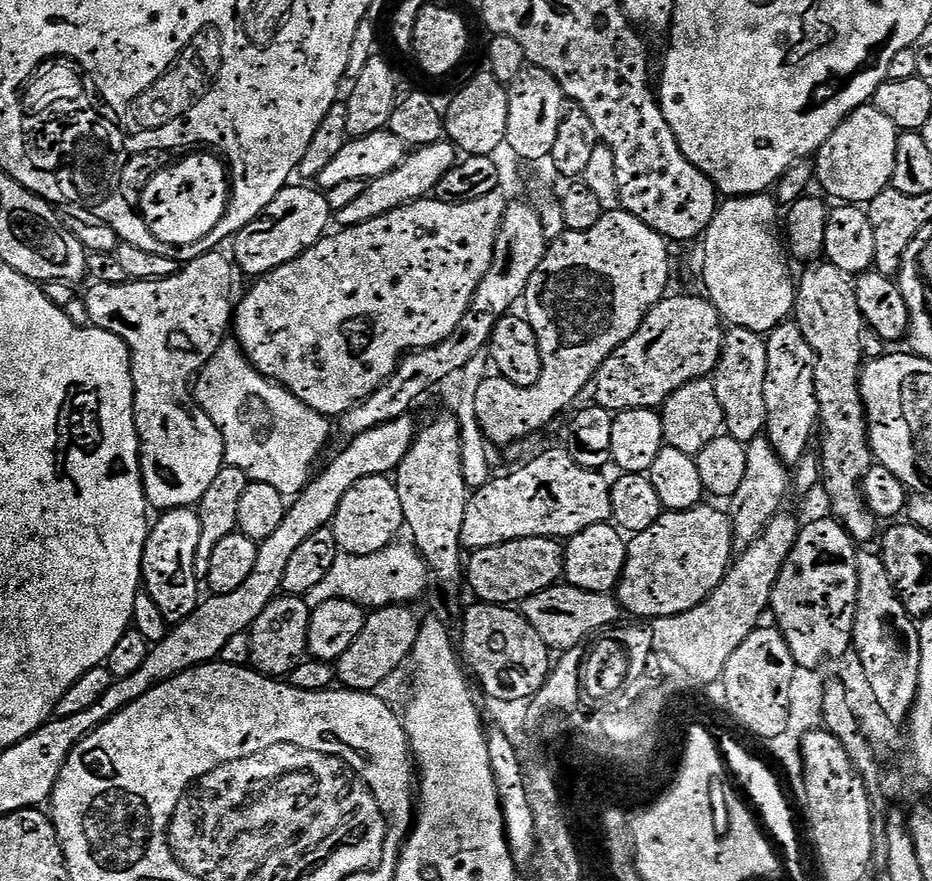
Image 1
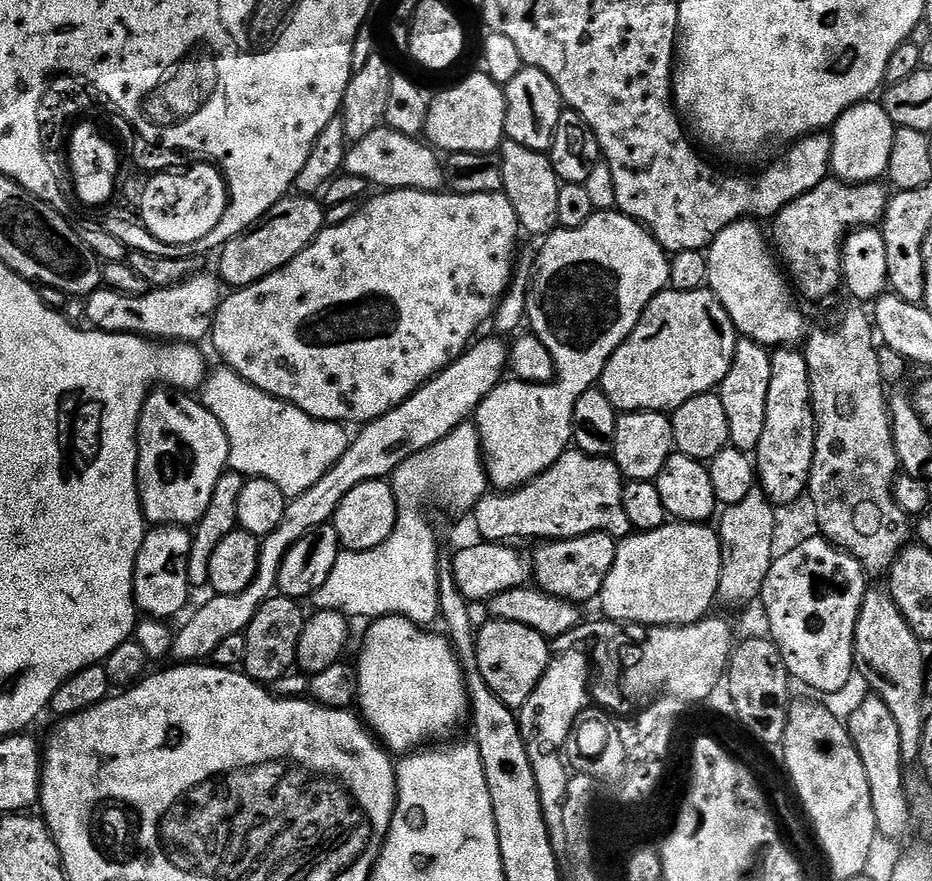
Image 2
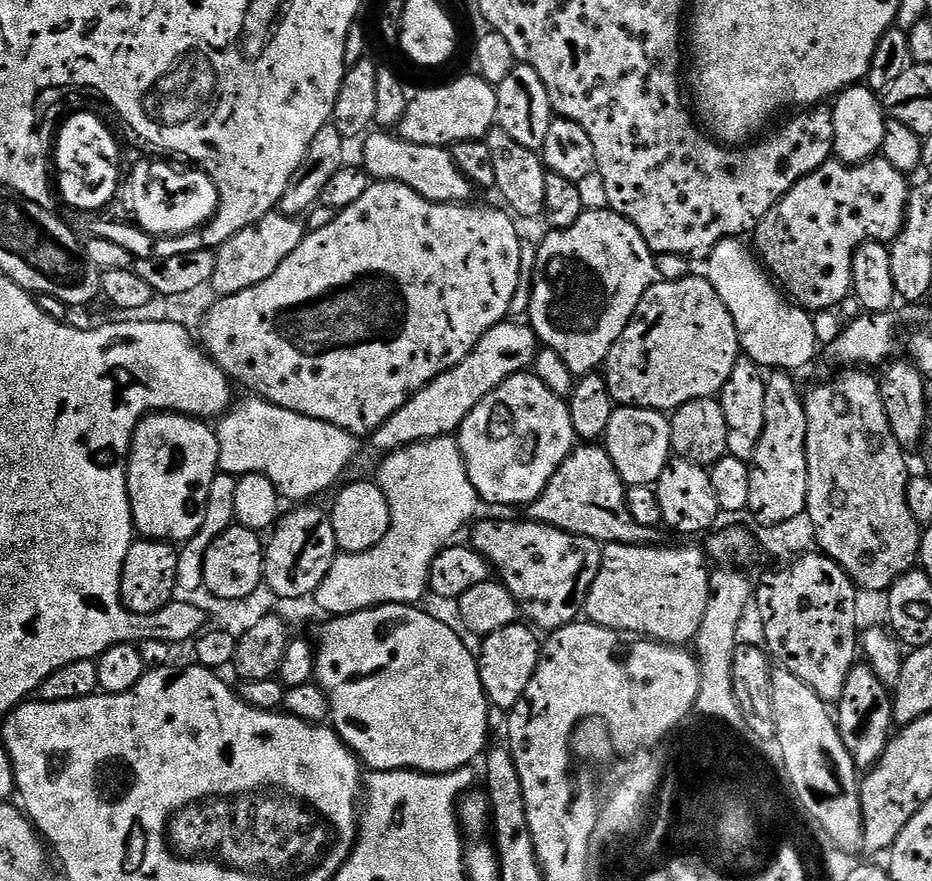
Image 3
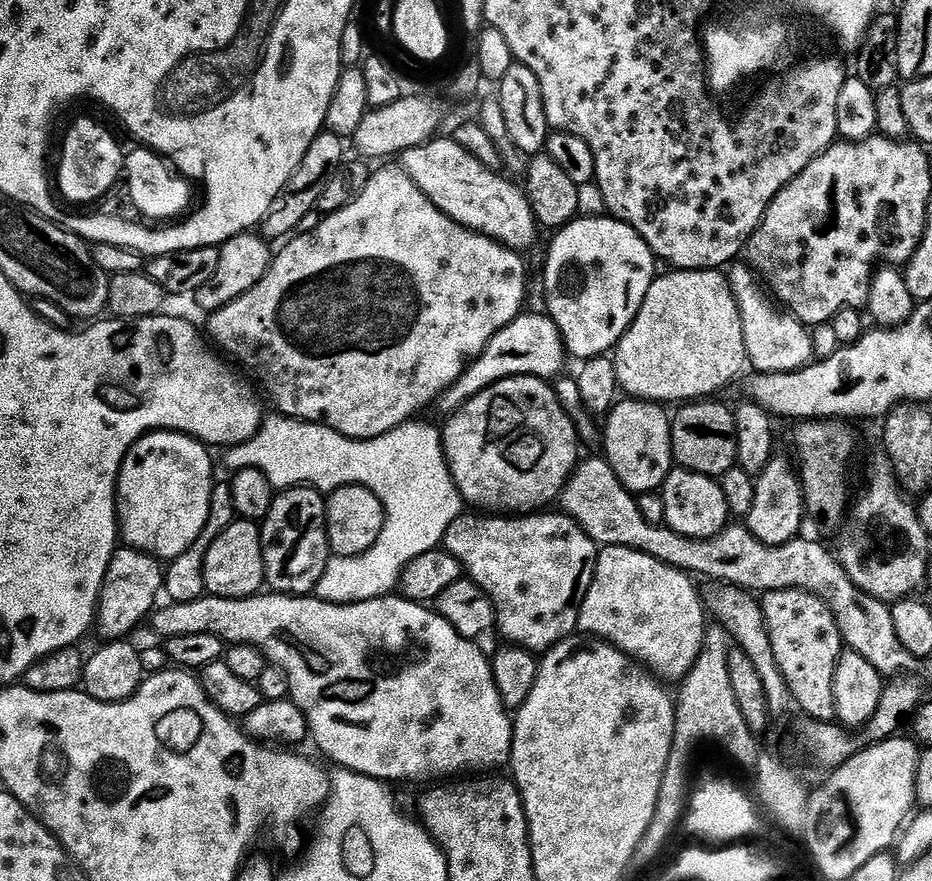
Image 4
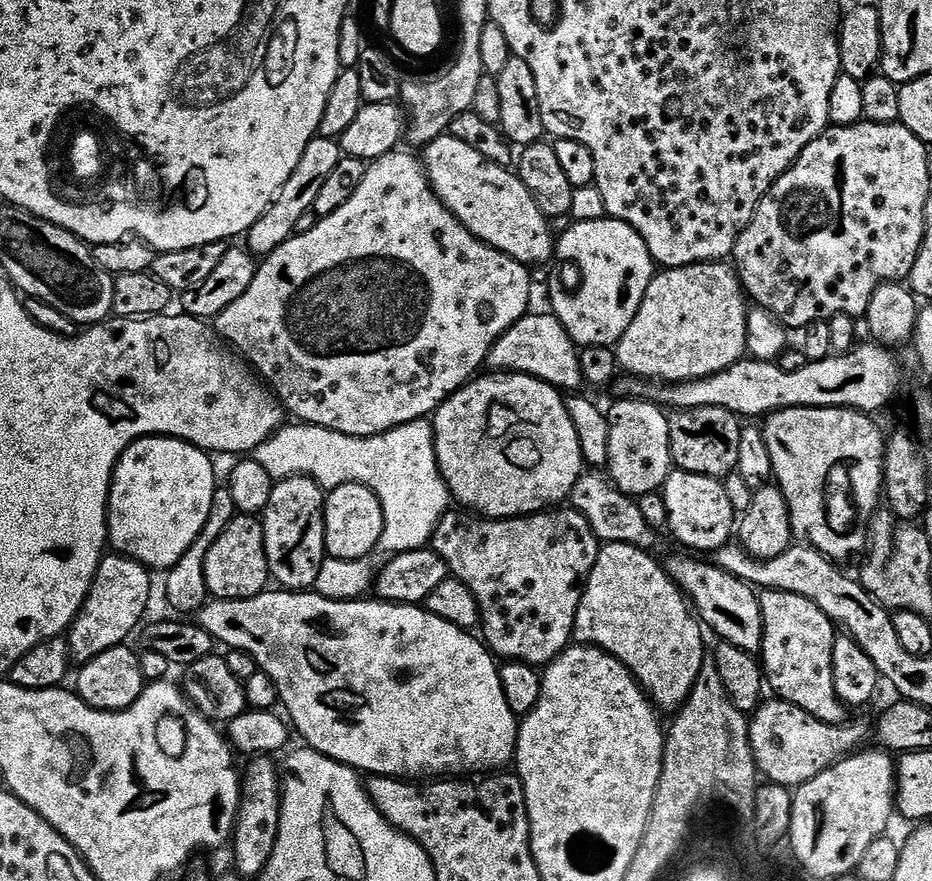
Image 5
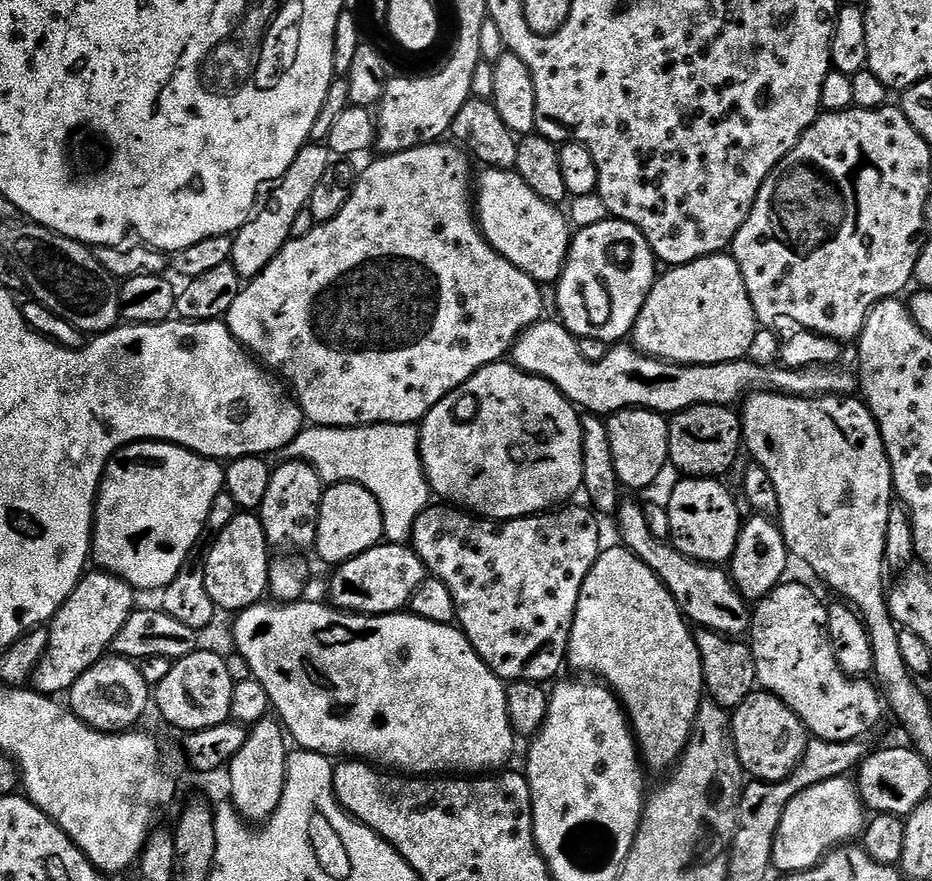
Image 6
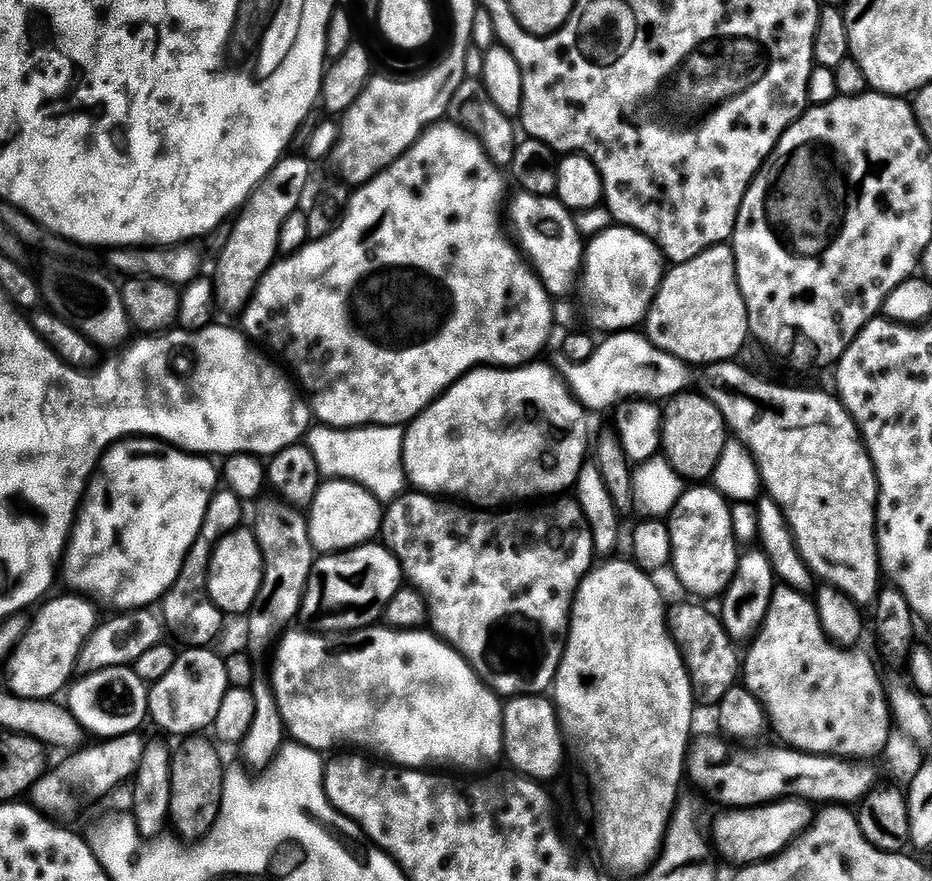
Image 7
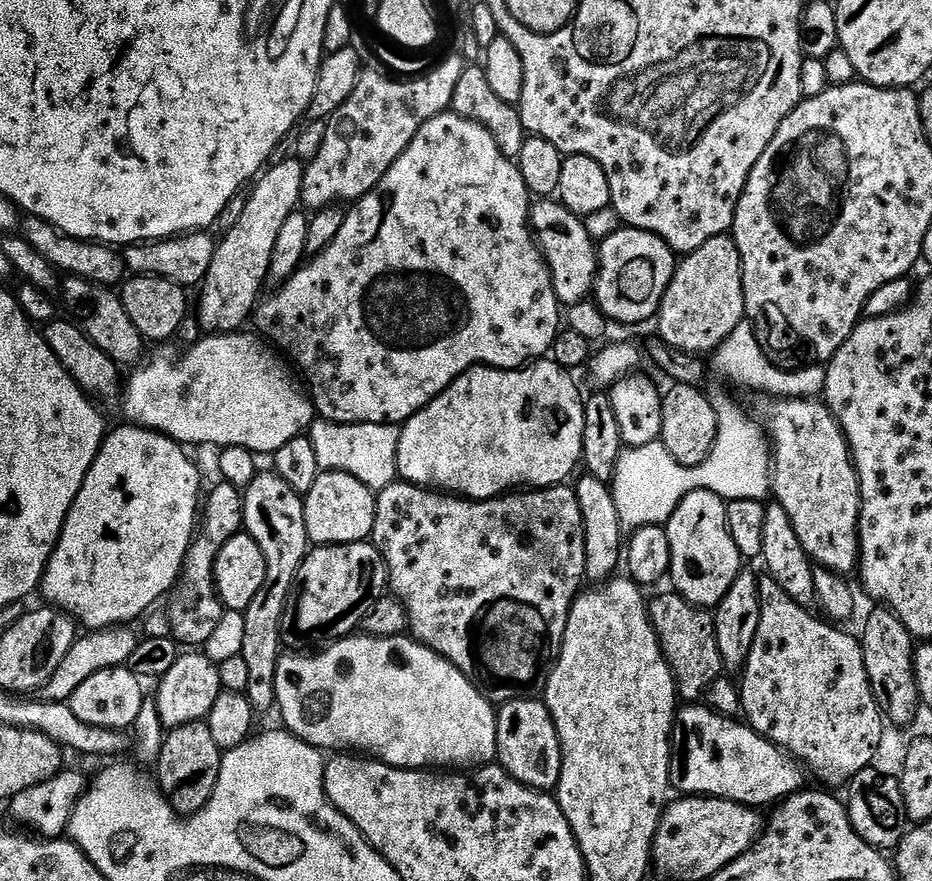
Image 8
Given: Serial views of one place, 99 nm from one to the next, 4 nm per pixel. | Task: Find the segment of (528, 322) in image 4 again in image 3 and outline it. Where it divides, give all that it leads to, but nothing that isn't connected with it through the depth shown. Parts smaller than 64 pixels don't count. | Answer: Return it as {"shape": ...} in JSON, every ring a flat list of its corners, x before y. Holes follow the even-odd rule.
{"shape":[[505,322,495,324,482,339,476,343,474,350,462,363,449,368,447,372,431,380,422,391,416,393,400,407,380,428,371,433,370,441,380,454,395,452,421,440,436,440,440,436,455,433,461,422,502,382,519,372,528,372,535,365,538,351,538,337,535,329,524,324]]}

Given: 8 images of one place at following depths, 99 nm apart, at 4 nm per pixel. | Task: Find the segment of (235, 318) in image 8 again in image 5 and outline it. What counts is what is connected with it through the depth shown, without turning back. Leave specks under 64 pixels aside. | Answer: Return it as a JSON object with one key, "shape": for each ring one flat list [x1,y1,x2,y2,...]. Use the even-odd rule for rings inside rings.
{"shape":[[317,135,316,139,309,142,306,150,302,150,302,162,298,162,294,174,290,174,286,186,282,186,282,190,262,214,262,218,258,218,254,226,248,229,246,248,252,256,256,258,269,256,274,250,278,250,278,246,282,246,291,236,296,235,296,227,302,214,312,211,314,198,318,198,326,178,330,178,330,173,333,172,334,166,338,166,341,158,339,139,331,140]]}

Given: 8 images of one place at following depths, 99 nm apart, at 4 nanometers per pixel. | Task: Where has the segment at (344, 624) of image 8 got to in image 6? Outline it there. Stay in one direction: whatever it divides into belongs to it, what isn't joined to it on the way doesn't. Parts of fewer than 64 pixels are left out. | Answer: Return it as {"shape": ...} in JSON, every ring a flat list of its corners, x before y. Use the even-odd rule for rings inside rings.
{"shape":[[381,542,376,547,350,558,339,565,332,576,328,592,332,607,342,612,359,612,362,616,391,616,400,614,409,607,415,594,430,573,418,558,416,551,407,543]]}

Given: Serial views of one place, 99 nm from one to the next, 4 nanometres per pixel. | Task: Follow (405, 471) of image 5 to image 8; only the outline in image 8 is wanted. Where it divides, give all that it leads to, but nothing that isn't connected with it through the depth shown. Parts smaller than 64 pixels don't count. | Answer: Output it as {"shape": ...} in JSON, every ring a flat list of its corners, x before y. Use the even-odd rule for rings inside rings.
{"shape":[[317,419,311,425,310,435,314,454,318,454,321,469,326,472,345,472,373,490,390,486,397,479,396,455,401,429,391,424,335,424,332,420]]}

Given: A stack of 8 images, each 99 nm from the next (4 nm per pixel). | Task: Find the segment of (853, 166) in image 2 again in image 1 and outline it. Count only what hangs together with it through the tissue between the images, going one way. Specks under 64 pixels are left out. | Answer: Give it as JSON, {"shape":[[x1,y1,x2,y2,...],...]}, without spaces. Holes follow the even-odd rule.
{"shape":[[874,106,855,108,843,122,826,138,820,151,814,157,814,180,818,185,824,187,825,197,833,196,836,202,844,206,867,206,872,203,878,194,882,194,890,187,892,175,895,172,896,151,901,133,894,122,882,114]]}

